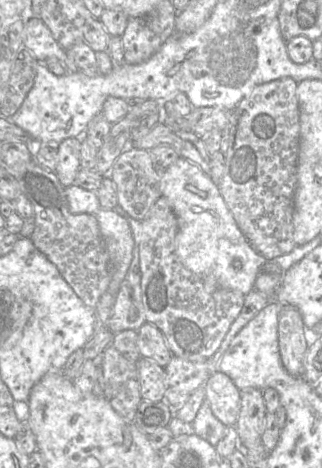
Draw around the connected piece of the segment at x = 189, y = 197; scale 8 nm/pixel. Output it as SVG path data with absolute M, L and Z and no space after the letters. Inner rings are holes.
M179 157L163 171L160 190L162 197L167 199L177 218L176 255L184 267L199 277L209 288L238 290L244 295L253 290L256 278L267 261L250 245L240 231L218 186L210 176L196 164Z

